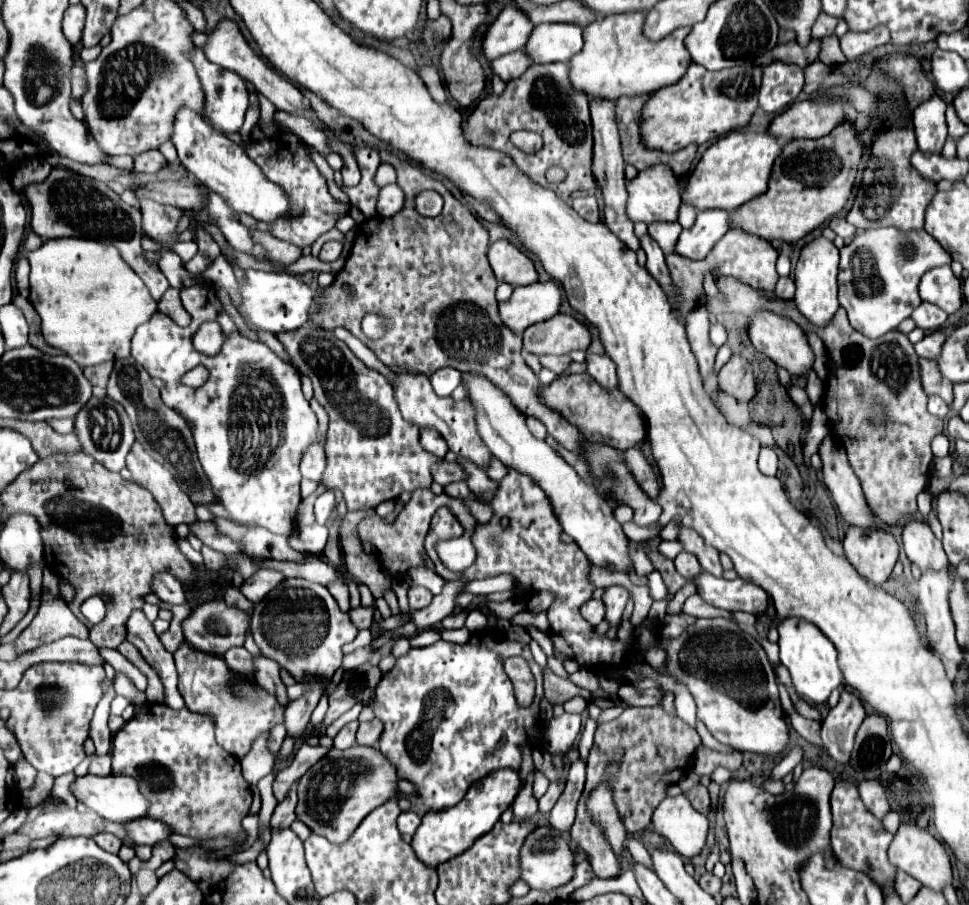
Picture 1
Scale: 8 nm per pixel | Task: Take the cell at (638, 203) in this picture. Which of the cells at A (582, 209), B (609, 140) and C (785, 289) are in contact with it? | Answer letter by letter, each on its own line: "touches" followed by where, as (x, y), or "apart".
A: apart
B: touches (626, 204)
C: apart

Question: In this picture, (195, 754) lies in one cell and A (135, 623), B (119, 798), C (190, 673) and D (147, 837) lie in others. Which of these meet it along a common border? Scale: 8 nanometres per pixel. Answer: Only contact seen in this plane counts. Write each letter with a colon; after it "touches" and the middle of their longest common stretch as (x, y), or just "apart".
A: touches (172, 707)
B: touches (139, 788)
C: touches (222, 746)
D: touches (161, 822)

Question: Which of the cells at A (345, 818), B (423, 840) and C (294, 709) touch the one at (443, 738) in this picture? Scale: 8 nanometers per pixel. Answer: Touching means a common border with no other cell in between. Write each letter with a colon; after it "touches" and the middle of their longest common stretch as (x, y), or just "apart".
A: touches (389, 760)
B: touches (470, 786)
C: apart

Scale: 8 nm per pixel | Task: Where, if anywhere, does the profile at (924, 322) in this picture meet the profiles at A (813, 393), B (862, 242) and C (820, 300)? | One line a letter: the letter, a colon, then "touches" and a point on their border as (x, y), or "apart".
A: apart
B: touches (915, 307)
C: apart

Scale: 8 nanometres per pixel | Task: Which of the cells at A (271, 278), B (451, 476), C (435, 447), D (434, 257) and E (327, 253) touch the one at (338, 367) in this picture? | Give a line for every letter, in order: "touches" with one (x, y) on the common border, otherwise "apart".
A: touches (291, 330)
B: touches (431, 469)
C: touches (424, 448)
D: touches (325, 329)
E: apart

